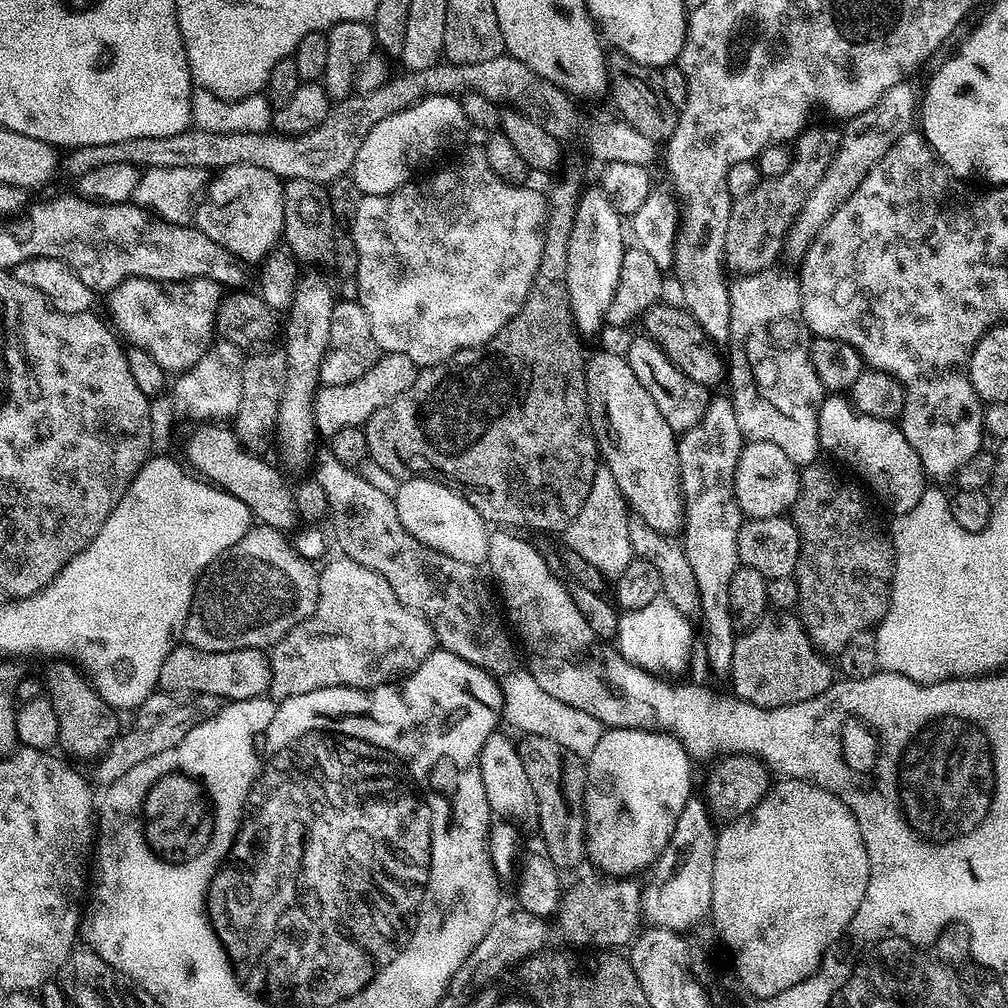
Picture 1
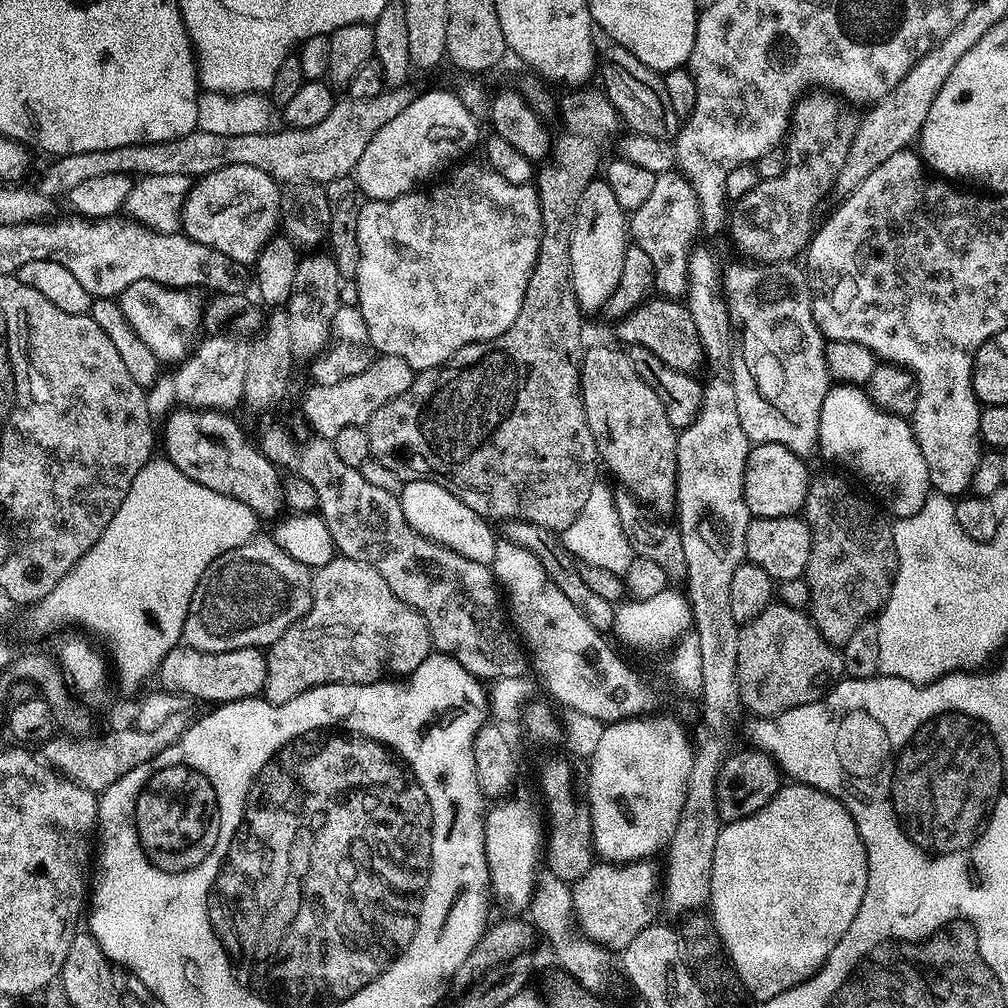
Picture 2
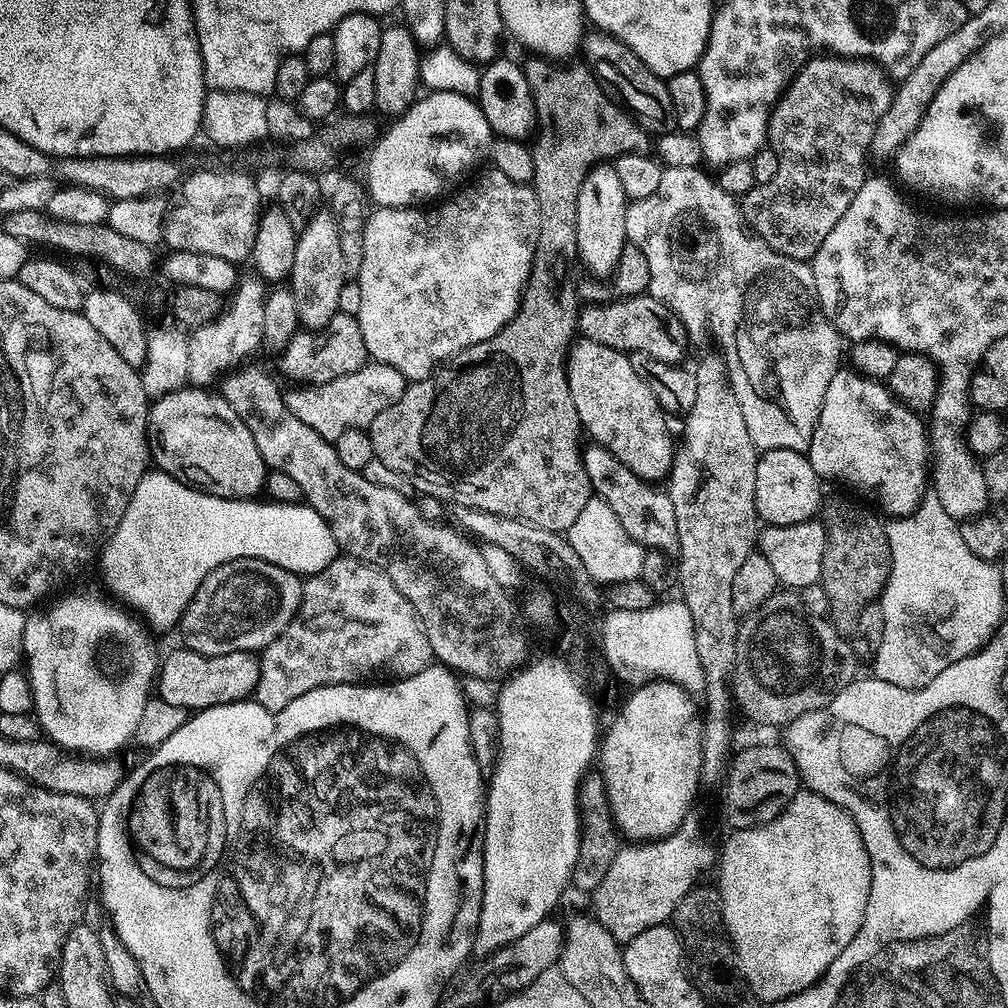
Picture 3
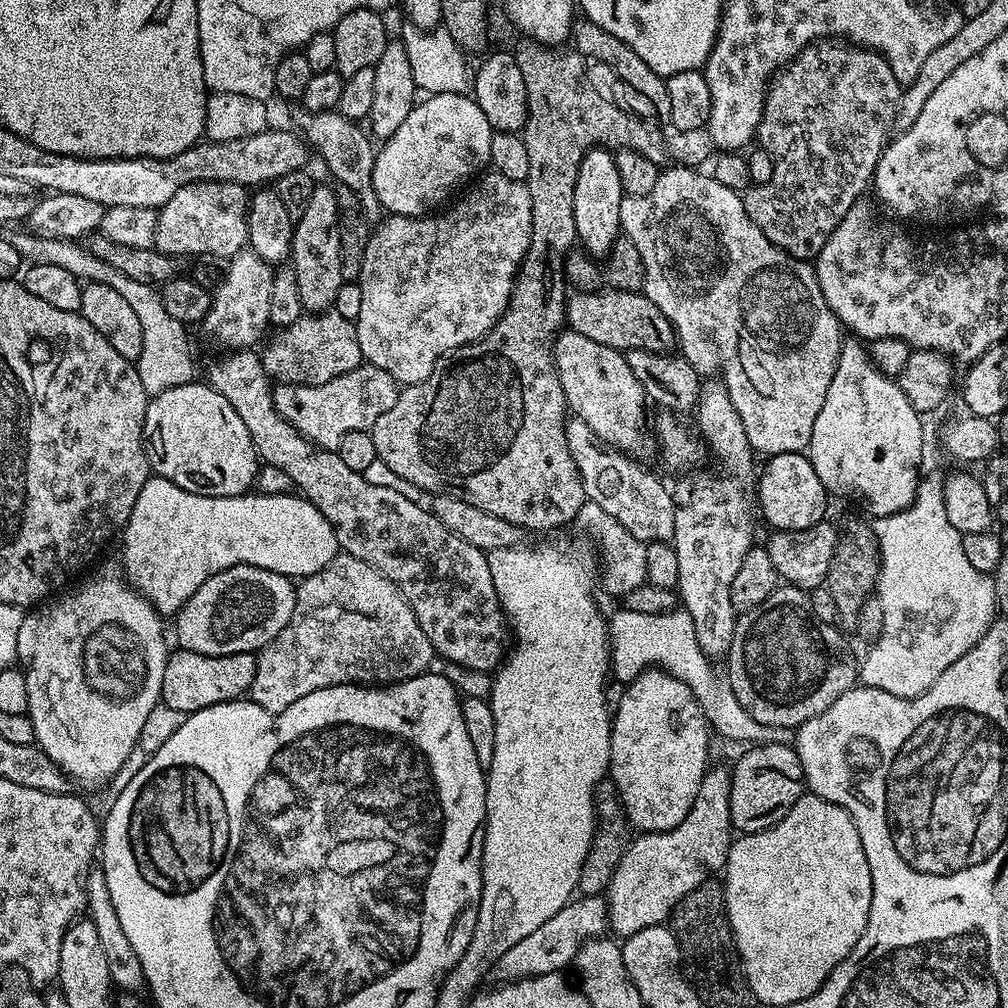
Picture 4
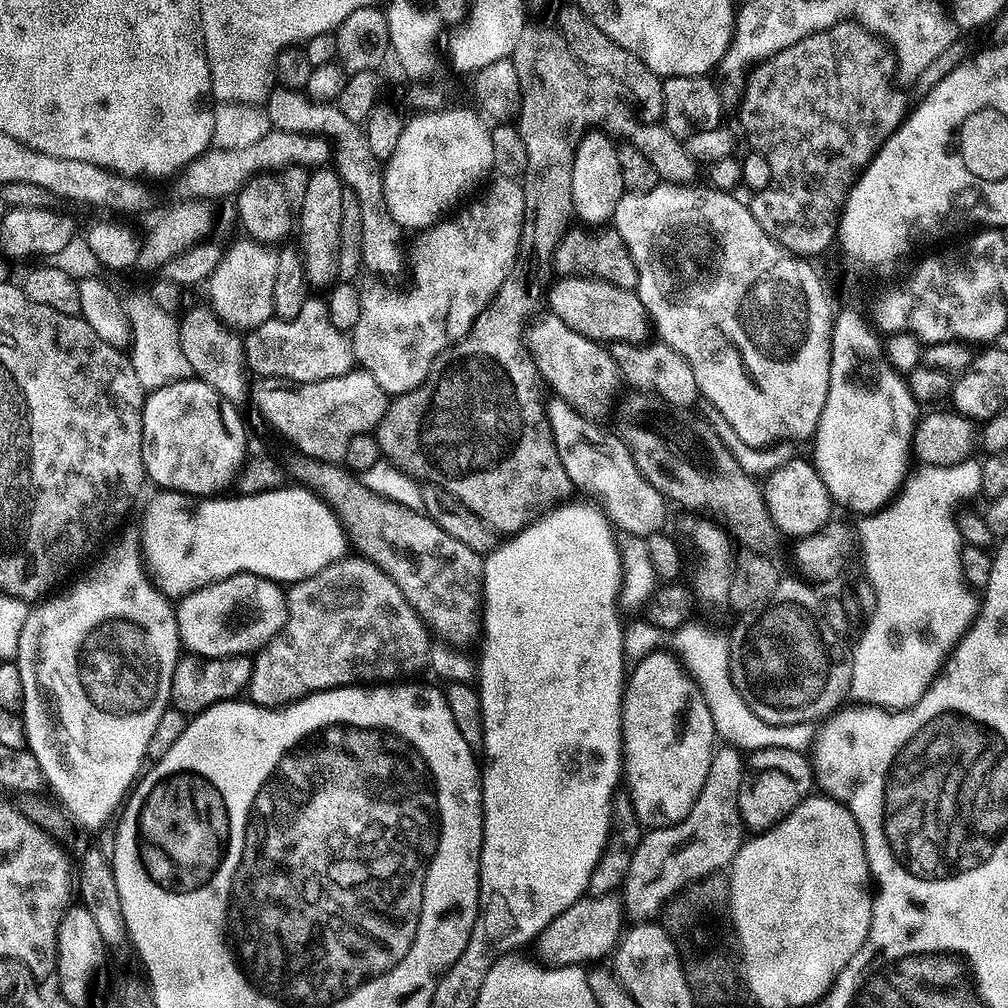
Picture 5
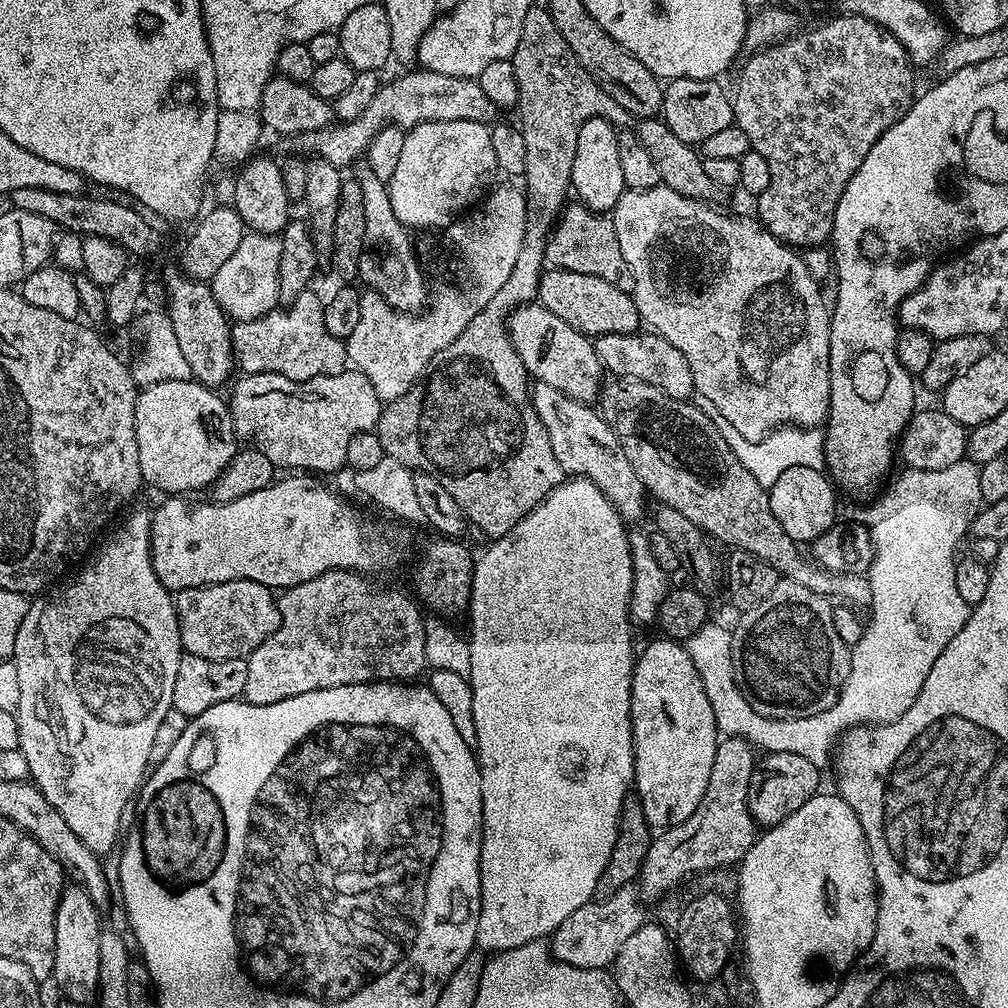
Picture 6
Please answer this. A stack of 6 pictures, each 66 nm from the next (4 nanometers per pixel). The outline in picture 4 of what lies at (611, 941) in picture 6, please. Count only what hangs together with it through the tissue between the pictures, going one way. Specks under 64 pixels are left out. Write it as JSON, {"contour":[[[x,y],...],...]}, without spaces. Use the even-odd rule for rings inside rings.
{"contour":[[[581,895],[579,898],[573,898],[562,910],[558,910],[558,914],[554,914],[554,918],[550,918],[550,922],[542,922],[538,930],[526,934],[522,942],[510,946],[510,950],[506,950],[502,958],[493,962],[491,979],[506,985],[518,980],[532,980],[535,976],[563,973],[563,968],[568,968],[573,963],[584,941],[603,937],[609,928],[608,905],[603,895]]]}

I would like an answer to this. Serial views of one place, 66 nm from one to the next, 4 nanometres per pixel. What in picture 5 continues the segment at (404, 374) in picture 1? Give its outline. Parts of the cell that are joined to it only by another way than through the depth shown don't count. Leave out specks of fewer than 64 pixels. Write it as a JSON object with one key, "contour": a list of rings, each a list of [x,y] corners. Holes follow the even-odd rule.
{"contour":[[[353,370],[322,382],[294,384],[279,378],[260,378],[251,385],[250,398],[272,428],[277,428],[301,456],[343,461],[346,442],[354,434],[372,432],[386,414],[390,397],[369,372]]]}

